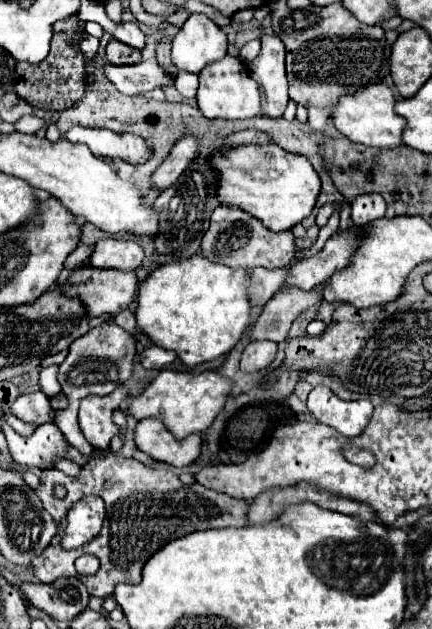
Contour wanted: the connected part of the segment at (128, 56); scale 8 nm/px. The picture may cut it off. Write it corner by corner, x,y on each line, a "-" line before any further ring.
111,40
107,44
107,62
111,64
137,64
141,62
141,52
131,48
119,40

